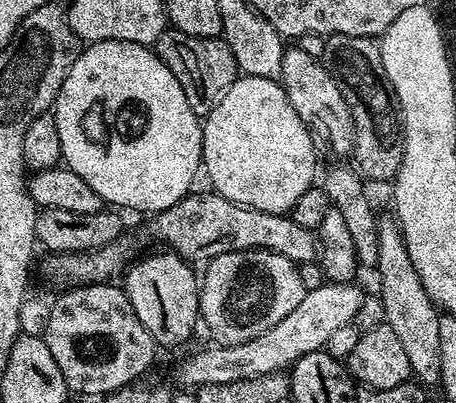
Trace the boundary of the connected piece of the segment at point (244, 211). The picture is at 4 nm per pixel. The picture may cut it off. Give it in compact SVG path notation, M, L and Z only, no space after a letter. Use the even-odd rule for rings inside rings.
M218 193L211 195L187 194L180 203L158 212L151 223L151 235L164 248L181 258L199 265L221 253L234 251L272 251L281 257L289 257L295 264L314 263L317 259L317 235L309 229L301 229L290 214L274 215L252 207L242 207Z

